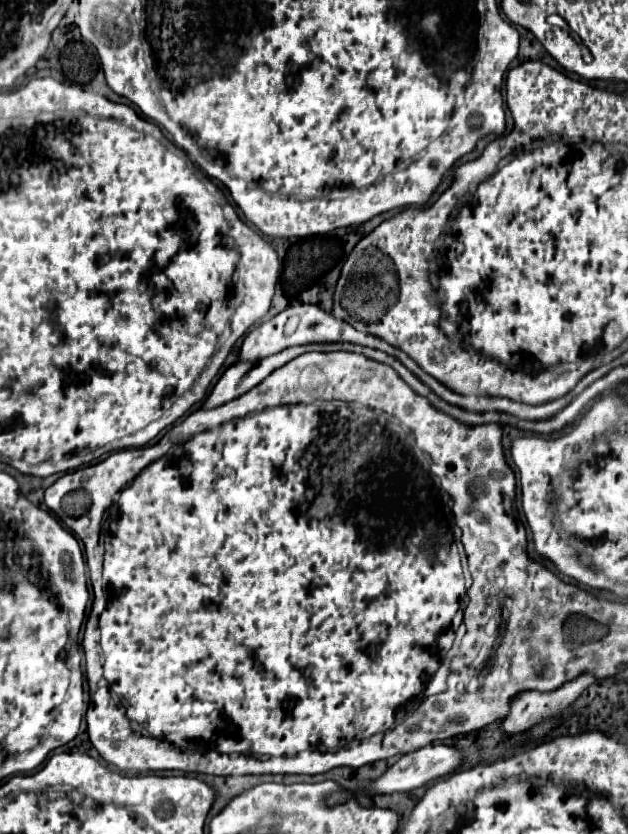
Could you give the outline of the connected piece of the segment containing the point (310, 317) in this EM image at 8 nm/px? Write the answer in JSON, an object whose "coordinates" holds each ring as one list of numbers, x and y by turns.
{"coordinates":[[291,305,285,311,281,311,279,315,275,315,273,319,261,323,259,327,255,327,243,341,241,347,241,361,257,361,263,357,269,357,273,353,279,353,291,345,307,345,307,343,331,343,331,341,349,341,349,343,361,343,361,345,369,345,375,349,383,349,391,355,395,355,399,349,389,345,387,341,369,335,369,333,361,333,357,331,353,325,333,317,331,313,323,311,319,305]]}

